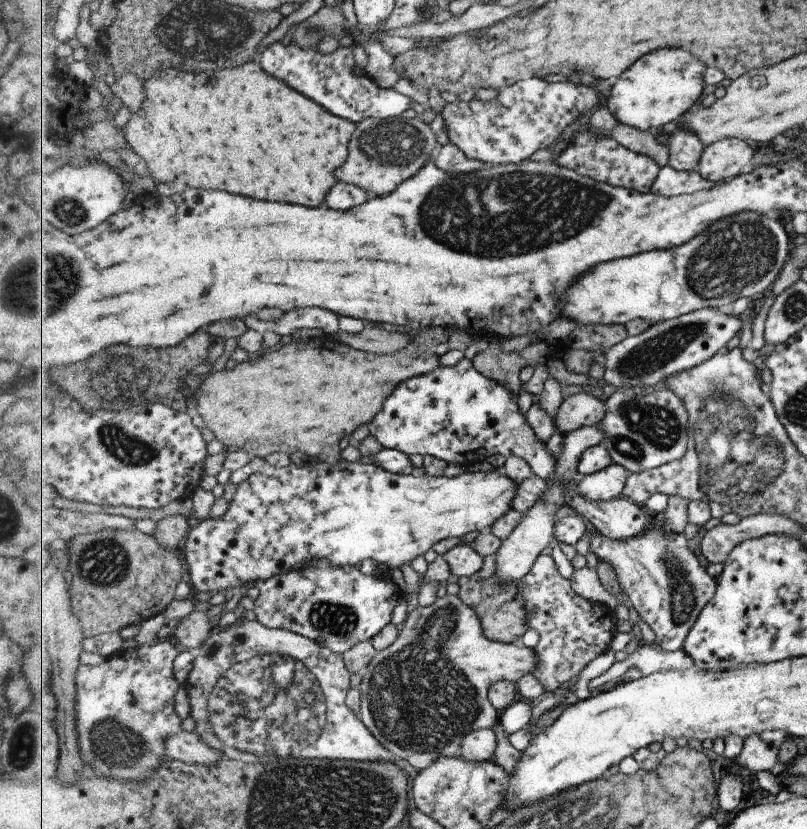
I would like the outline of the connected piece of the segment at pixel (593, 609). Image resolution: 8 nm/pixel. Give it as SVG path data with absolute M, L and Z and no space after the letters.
M552 554L540 556L532 572L519 582L519 588L526 598L526 622L541 636L541 641L533 648L540 658L534 674L540 682L544 682L546 690L558 690L572 684L590 662L612 648L612 640L614 634L619 632L620 624L616 608L592 602L577 594L573 580L562 576Z

